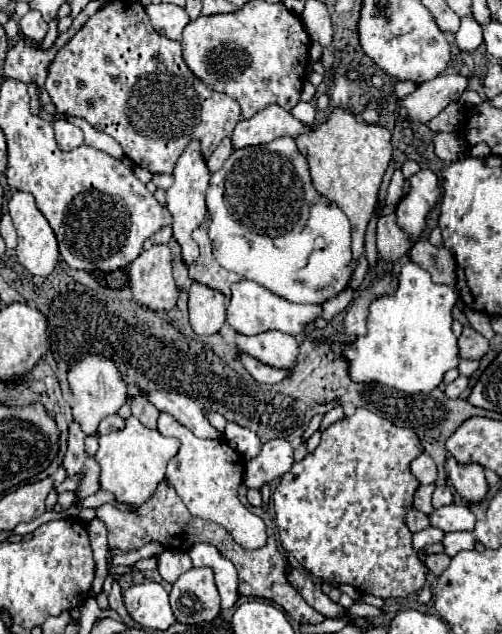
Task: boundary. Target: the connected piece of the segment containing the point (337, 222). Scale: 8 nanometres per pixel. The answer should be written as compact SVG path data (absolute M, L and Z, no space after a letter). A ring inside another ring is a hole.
M279 137L267 145L235 149L225 165L211 175L207 189L207 211L209 211L209 237L213 243L213 255L221 267L233 271L245 279L251 279L275 295L293 301L293 303L317 303L335 297L341 293L351 279L351 273L357 261L351 257L351 231L349 219L345 213L331 205L325 197L317 195L311 185L307 159L297 151L295 139ZM295 227L307 231L313 239L323 237L327 253L331 251L331 267L317 267L317 273L311 267L311 277L289 277L289 263L277 263L277 237L295 233Z

